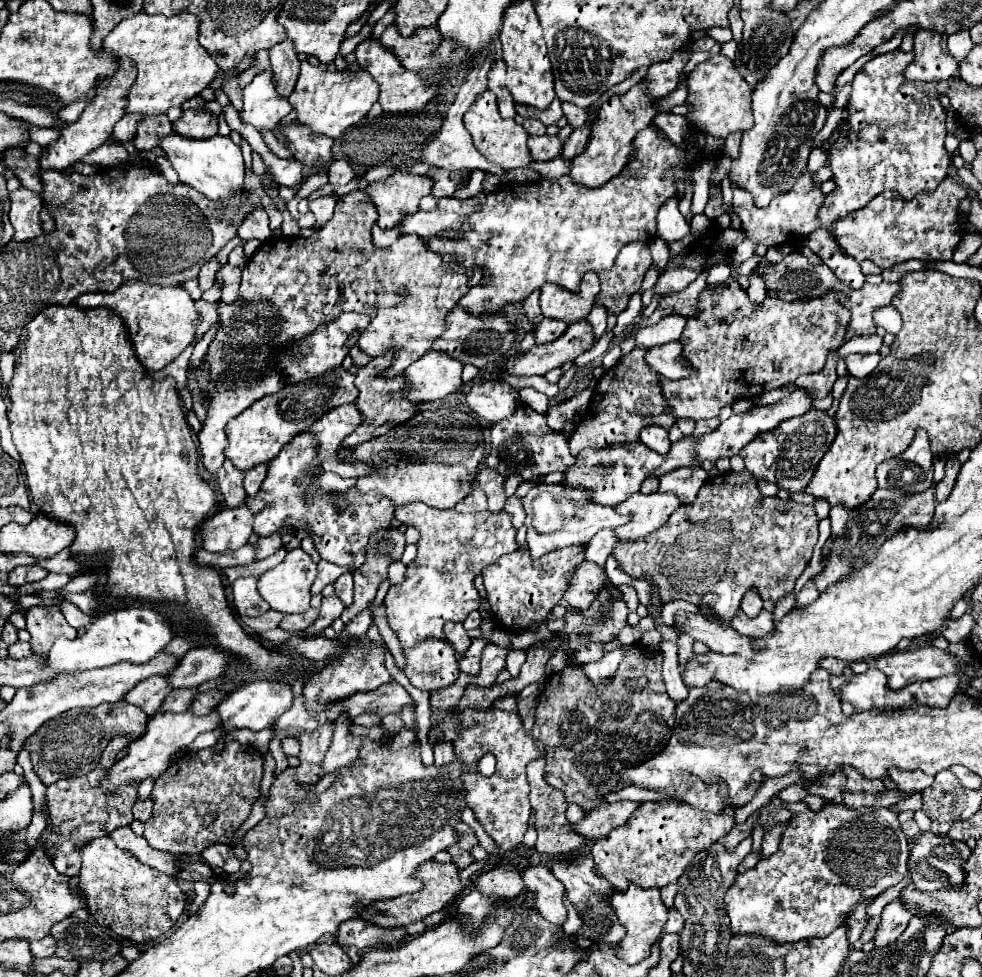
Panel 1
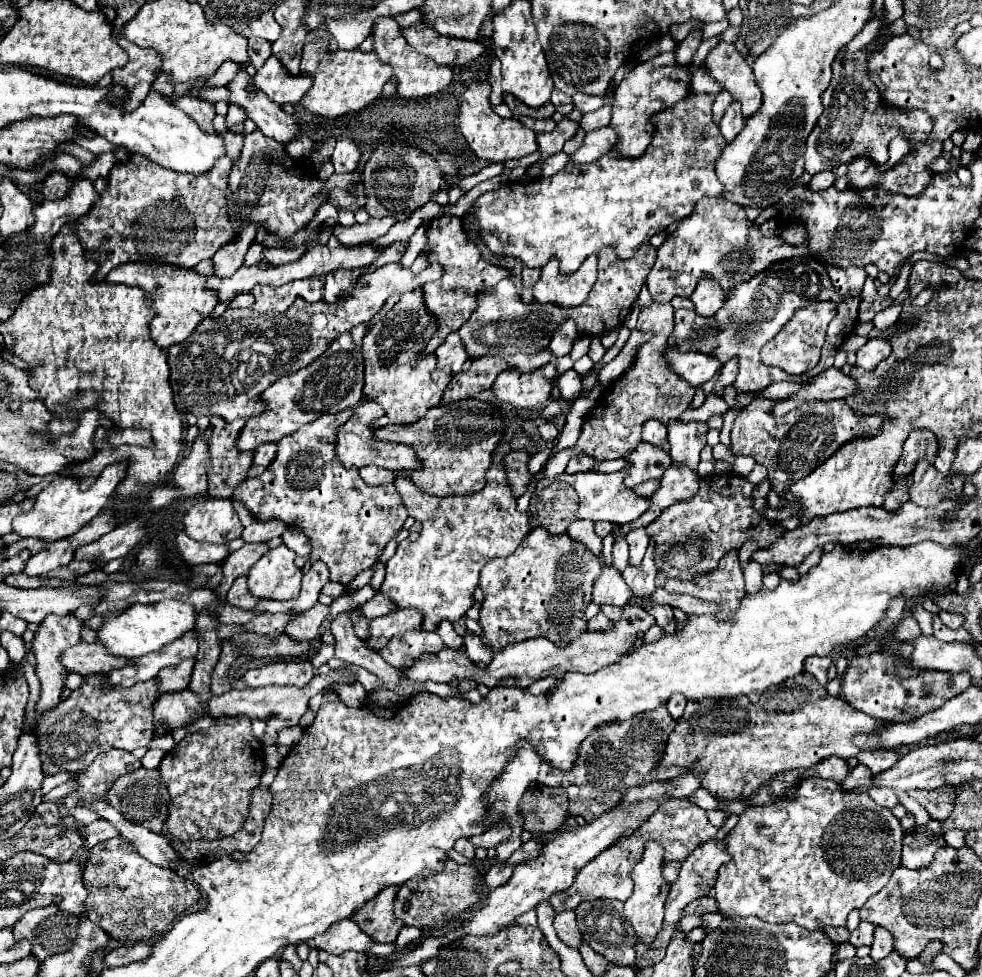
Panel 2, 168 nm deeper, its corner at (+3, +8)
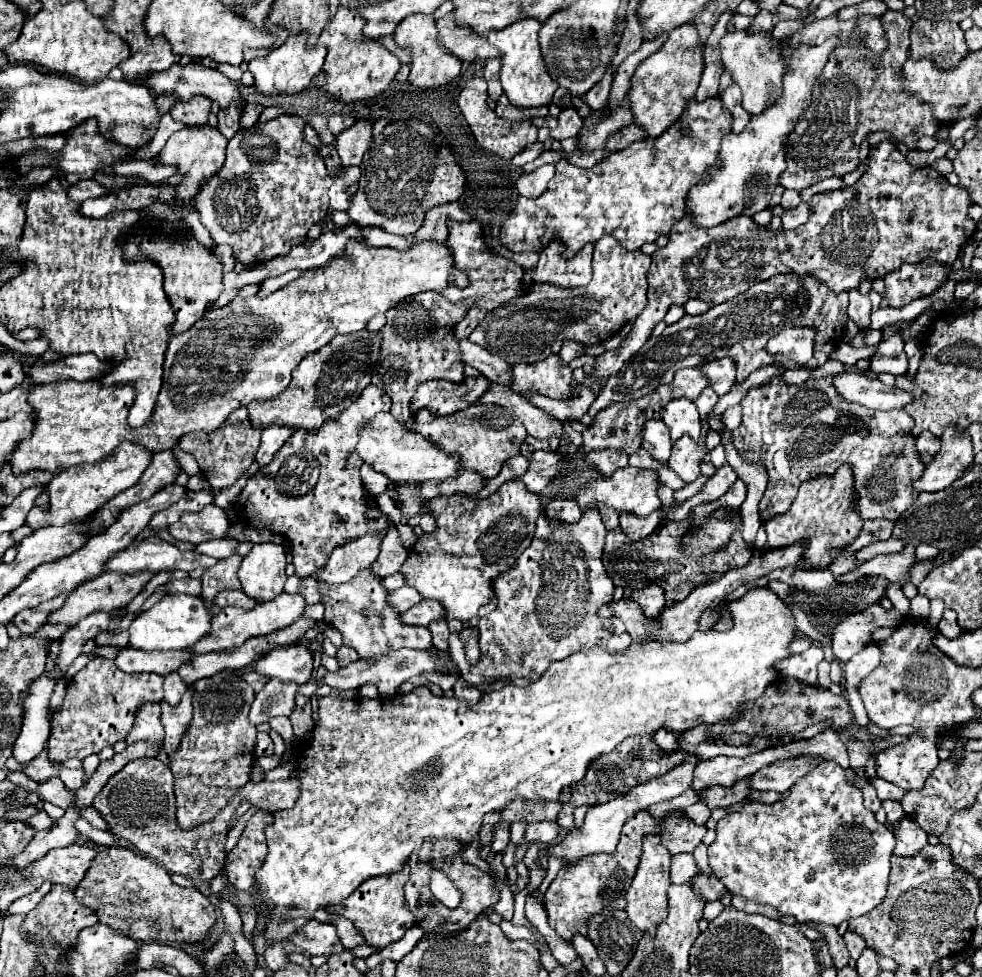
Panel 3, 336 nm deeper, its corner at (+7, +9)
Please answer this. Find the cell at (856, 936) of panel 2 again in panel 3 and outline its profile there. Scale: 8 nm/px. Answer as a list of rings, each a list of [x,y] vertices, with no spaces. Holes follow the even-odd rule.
[[[847,931],[847,933],[843,935],[843,939],[845,939],[847,951],[849,951],[849,955],[851,955],[853,959],[857,959],[857,957],[861,955],[861,951],[866,948],[865,939],[861,939],[861,935],[853,935],[851,931]]]

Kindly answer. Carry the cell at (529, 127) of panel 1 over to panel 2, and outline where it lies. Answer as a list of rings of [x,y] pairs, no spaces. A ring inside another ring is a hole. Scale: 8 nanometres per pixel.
[[[521,116],[519,120],[521,120],[523,124],[527,124],[529,128],[533,128],[537,134],[541,134],[541,132],[551,132],[551,130],[557,126],[553,118],[547,118],[547,120],[533,120],[533,118],[525,118],[525,116]]]

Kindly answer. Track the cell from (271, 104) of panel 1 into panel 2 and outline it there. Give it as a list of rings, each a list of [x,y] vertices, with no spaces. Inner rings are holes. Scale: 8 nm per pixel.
[[[269,56],[269,60],[253,76],[253,82],[275,104],[297,104],[313,86],[313,76],[307,72],[289,74],[277,56]]]

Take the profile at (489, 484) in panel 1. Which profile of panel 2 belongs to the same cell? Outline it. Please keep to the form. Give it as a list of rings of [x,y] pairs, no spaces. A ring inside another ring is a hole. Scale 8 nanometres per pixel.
[[[515,450],[515,452],[511,452],[509,456],[505,456],[505,460],[503,460],[503,464],[505,464],[505,470],[507,470],[507,476],[509,476],[509,484],[511,484],[511,488],[513,488],[513,494],[519,498],[519,496],[523,496],[525,494],[525,486],[529,484],[529,476],[531,476],[531,472],[529,472],[529,468],[527,468],[527,464],[529,464],[529,460],[531,460],[531,454],[529,454],[529,450]]]

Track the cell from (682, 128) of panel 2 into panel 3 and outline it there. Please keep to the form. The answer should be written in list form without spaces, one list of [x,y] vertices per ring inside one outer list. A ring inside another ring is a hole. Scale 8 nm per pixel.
[[[709,97],[703,103],[697,99],[687,99],[681,119],[677,119],[677,123],[673,123],[657,139],[635,141],[627,149],[601,159],[589,169],[577,167],[569,159],[561,159],[557,163],[555,177],[541,197],[527,199],[519,195],[513,201],[513,207],[503,217],[503,227],[499,233],[501,245],[513,253],[541,253],[551,239],[561,239],[565,245],[563,257],[571,259],[585,243],[595,243],[603,235],[613,235],[629,251],[641,249],[643,243],[653,243],[659,235],[669,233],[673,223],[685,217],[685,195],[701,179],[703,171],[717,161],[723,133],[731,131],[731,123],[733,119],[729,109],[723,107],[719,97]]]

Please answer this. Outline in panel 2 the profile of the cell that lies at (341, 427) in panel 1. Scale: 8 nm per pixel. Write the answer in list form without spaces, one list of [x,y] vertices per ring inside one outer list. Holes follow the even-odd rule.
[[[365,402],[365,404],[357,406],[353,420],[349,420],[349,424],[341,426],[341,432],[339,432],[337,458],[341,460],[341,464],[345,464],[347,468],[351,468],[351,466],[363,468],[363,466],[375,464],[379,468],[387,468],[387,470],[393,470],[393,472],[397,472],[397,470],[419,470],[421,460],[419,460],[413,446],[401,446],[401,444],[395,444],[395,442],[385,442],[385,440],[377,440],[373,436],[373,432],[375,432],[373,422],[381,416],[385,416],[385,410],[377,402]]]

